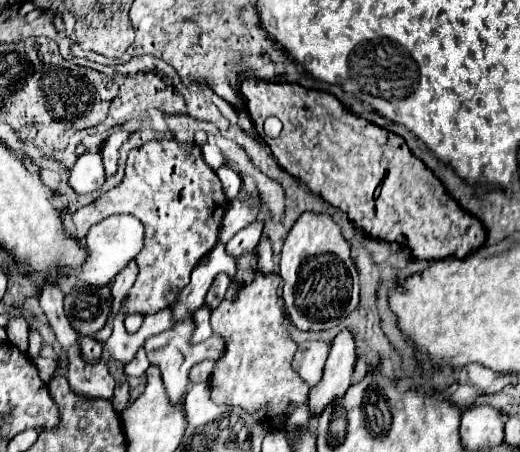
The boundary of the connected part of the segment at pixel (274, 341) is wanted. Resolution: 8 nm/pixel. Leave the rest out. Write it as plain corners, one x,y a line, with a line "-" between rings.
256,273
254,281
246,283
232,301
224,299
212,313
212,331
218,333
226,343
224,355
216,361
214,371
210,375
210,393
214,403
216,403
216,373
260,373
268,377
262,379
264,381
262,389
246,389
252,405
250,409
244,411
256,417
254,419
256,423
262,423
270,429
276,429
276,425
284,425
290,411
308,401
310,387
304,383
304,379
300,379
294,373
290,365
298,345
290,339
290,333
286,329
286,319
280,301
280,275

